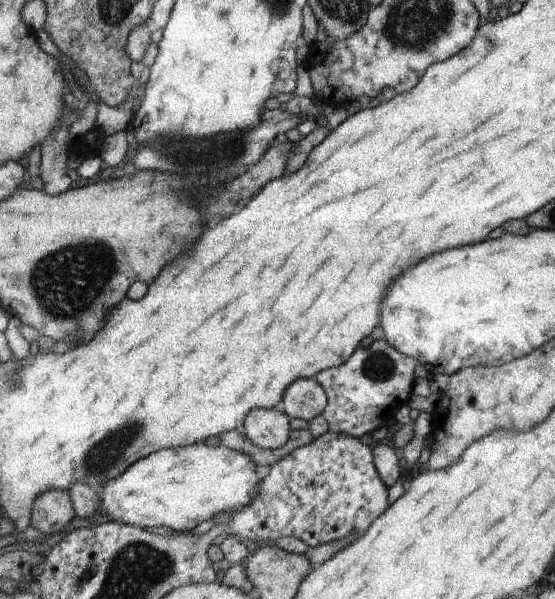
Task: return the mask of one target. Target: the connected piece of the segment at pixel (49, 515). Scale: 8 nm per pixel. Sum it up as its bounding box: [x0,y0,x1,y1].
[30,489,75,536]

